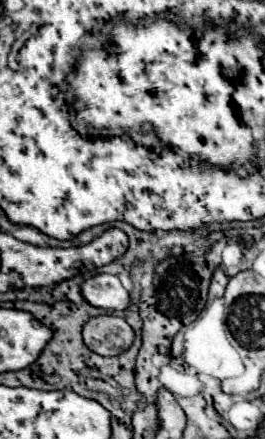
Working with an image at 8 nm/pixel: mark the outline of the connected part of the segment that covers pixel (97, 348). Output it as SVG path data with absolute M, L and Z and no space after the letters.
M114 315L92 317L84 325L82 335L86 347L98 355L120 355L134 341L132 327L122 317Z

